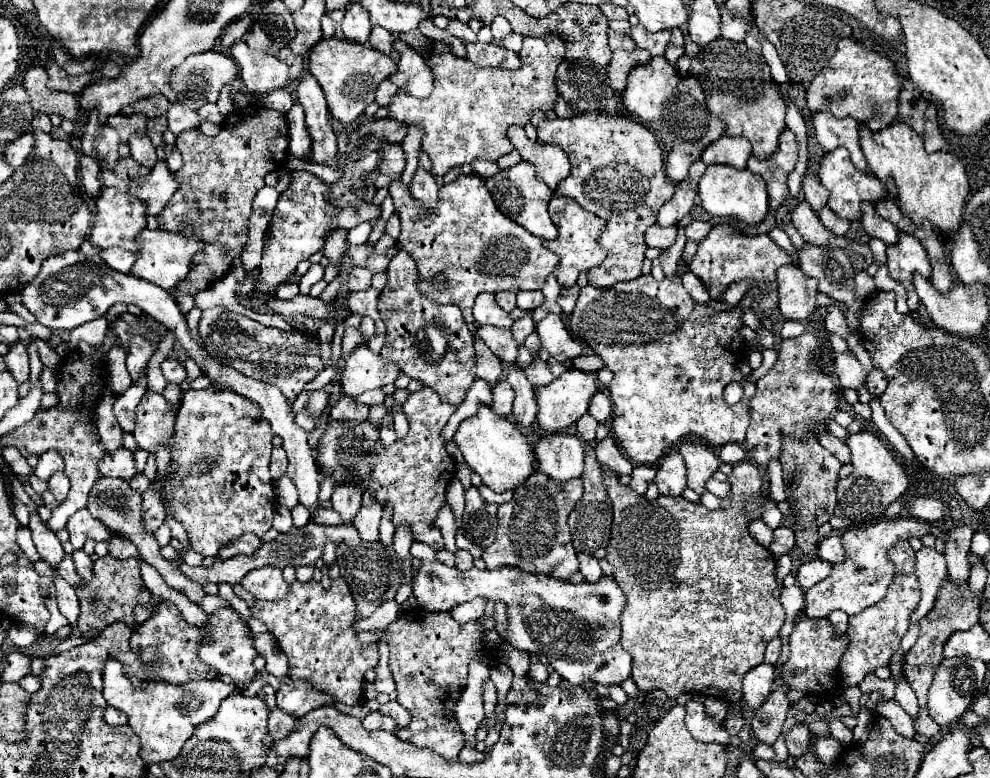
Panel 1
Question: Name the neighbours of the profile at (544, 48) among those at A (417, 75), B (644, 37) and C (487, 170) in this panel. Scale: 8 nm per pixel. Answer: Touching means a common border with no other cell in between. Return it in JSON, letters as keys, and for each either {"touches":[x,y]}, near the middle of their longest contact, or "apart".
{"A":{"touches":[432,84]},"B":"apart","C":{"touches":[483,159]}}

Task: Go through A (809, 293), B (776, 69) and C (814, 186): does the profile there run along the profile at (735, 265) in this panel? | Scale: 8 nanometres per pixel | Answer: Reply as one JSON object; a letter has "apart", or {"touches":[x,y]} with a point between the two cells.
{"A":{"touches":[779,268]},"B":"apart","C":"apart"}

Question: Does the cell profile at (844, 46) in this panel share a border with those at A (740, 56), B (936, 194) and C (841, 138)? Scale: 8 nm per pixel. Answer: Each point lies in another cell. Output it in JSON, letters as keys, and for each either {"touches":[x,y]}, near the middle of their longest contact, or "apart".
{"A":"apart","B":{"touches":[875,130]},"C":{"touches":[836,116]}}

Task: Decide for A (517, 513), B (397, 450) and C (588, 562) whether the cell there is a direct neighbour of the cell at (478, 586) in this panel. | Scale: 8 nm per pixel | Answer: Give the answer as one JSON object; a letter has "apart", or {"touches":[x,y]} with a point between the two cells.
{"A":{"touches":[528,571]},"B":{"touches":[425,544]},"C":{"touches":[594,582]}}

